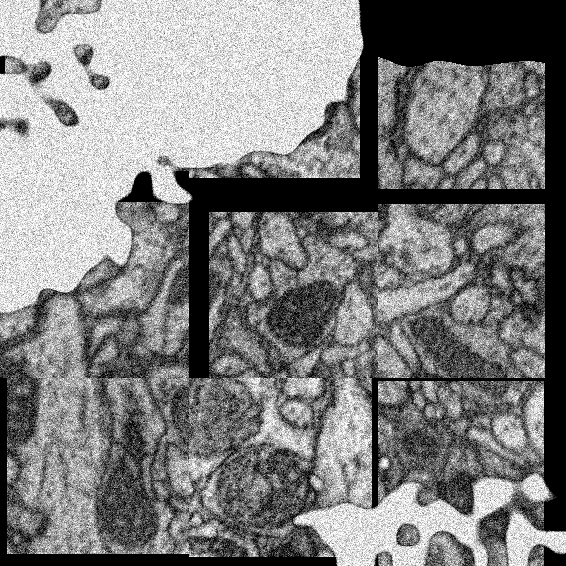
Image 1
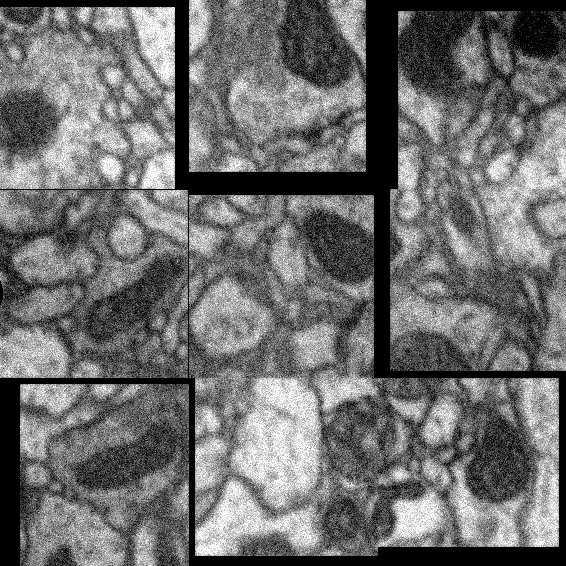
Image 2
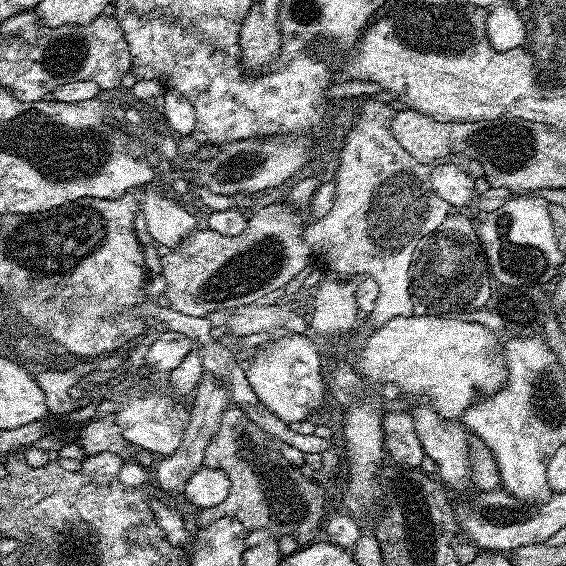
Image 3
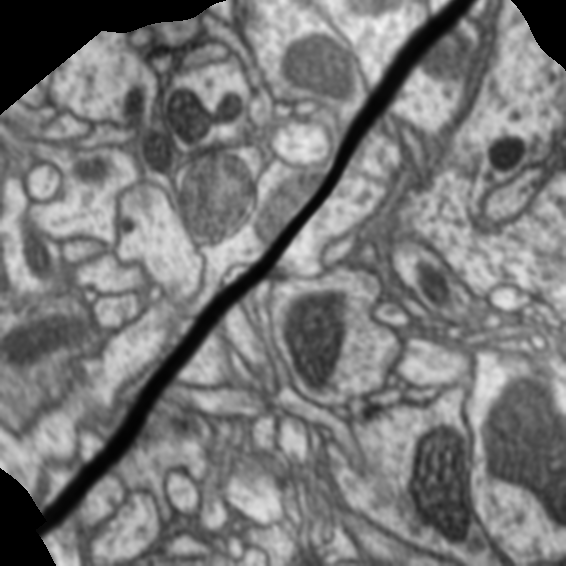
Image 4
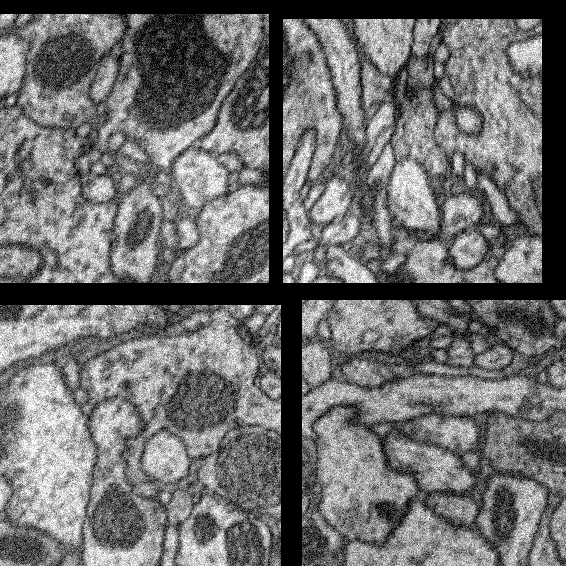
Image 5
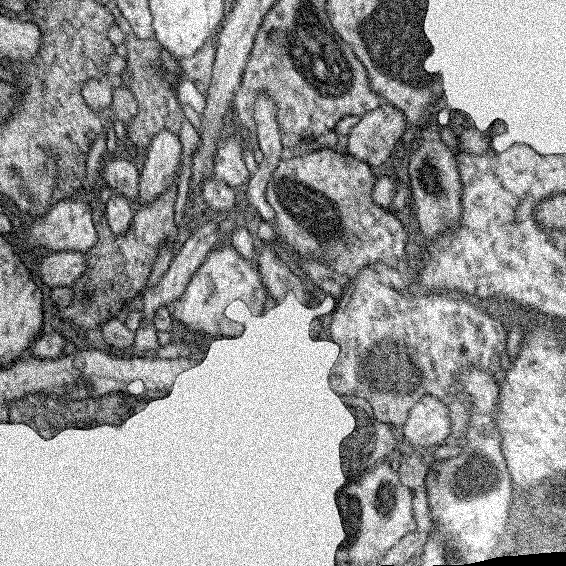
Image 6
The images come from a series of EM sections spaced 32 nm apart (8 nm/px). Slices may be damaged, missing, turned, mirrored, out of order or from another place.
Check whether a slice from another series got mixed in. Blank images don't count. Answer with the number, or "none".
none

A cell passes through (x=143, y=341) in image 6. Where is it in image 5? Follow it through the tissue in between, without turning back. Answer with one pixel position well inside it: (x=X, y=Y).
(x=460, y=355)

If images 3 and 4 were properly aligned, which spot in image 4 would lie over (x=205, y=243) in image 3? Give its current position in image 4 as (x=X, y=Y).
(x=377, y=340)

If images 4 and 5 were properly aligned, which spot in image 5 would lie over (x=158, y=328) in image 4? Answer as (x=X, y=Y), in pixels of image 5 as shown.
(x=406, y=397)

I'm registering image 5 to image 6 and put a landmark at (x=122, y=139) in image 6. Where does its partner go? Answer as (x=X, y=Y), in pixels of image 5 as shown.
(x=457, y=171)

